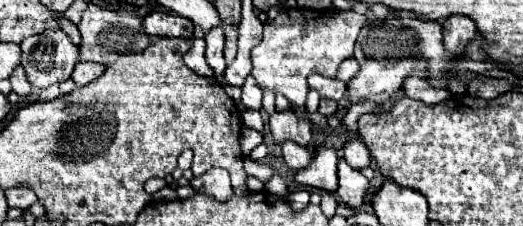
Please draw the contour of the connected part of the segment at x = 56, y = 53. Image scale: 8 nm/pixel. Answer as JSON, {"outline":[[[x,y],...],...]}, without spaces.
{"outline":[[[61,29],[39,33],[21,41],[21,65],[33,89],[45,89],[71,77],[79,47]]]}

